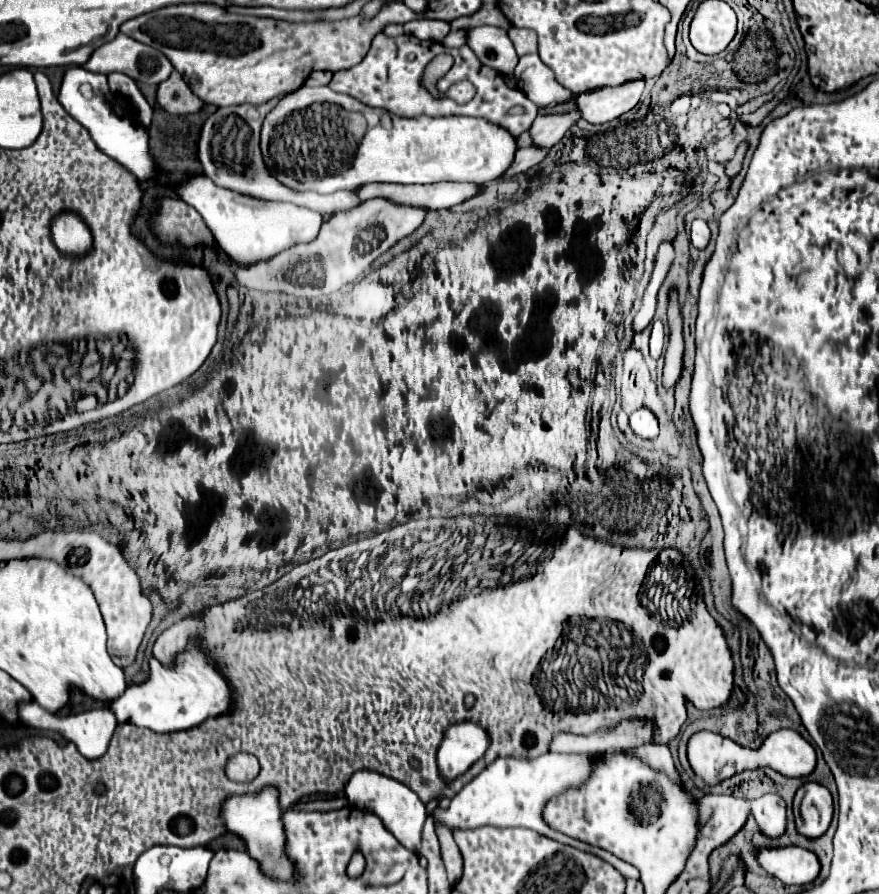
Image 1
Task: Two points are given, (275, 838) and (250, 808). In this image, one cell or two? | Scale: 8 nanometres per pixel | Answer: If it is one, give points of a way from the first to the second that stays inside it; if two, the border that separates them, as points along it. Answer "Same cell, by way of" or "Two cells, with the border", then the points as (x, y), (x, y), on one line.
Same cell, by way of (257, 826)

